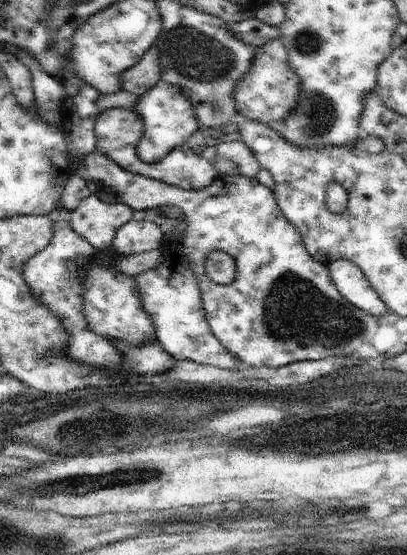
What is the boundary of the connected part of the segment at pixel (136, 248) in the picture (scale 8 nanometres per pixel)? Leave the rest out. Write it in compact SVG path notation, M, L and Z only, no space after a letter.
M130 220L116 232L112 249L120 256L141 254L158 249L163 239L164 234L157 224Z

